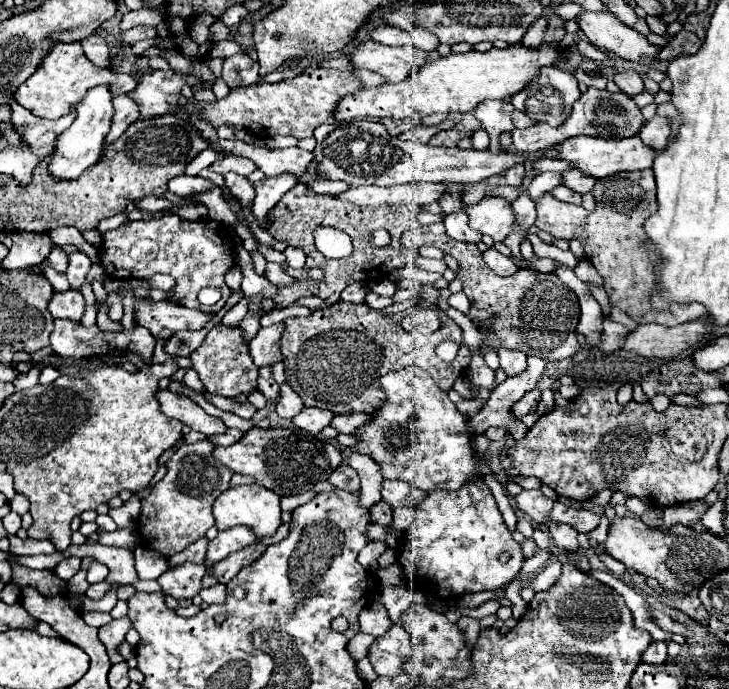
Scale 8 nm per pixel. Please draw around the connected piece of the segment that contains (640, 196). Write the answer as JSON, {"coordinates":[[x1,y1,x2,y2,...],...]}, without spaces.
{"coordinates":[[652,169,622,171,618,175,598,179,592,195,596,199,596,209,588,213,582,205,562,203,554,199,550,193,544,193,536,205,536,227,562,239,580,241,585,258,604,279,604,289,610,305,617,305,634,321,638,321,638,324,656,323,664,327,675,327,684,321,704,316,707,313,706,308,699,303,691,303,686,307,672,305,668,311,654,311,646,299,646,295,652,291,654,273,652,273,652,257,650,253,646,253,640,241,644,239,642,223,656,211,656,185]]}

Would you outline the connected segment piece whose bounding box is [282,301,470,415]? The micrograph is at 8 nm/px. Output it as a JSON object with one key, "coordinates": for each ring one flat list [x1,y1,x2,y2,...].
{"coordinates":[[336,303,336,305,332,305,330,309,322,309,322,311,314,311,310,317,292,317,292,319,288,319,286,321,286,331,284,331,284,335,282,335,282,361,284,361,284,367,286,367,286,383,300,395,300,399,304,401,304,405,306,407,320,407,320,409,330,409,330,411,334,411,334,413,356,413,356,411,362,411,362,413,374,413,374,411,378,411,380,407,382,407,382,403,384,403,384,393,382,393,382,389,380,389,380,377,382,375,386,375,388,371,396,371,396,369,404,369,406,365,418,365,418,367,422,367,422,369,426,369,426,371,430,371,432,373,432,377,436,379,436,383,444,389,444,391,450,391,452,389,452,385,454,385,454,381,460,377,460,365,462,365,462,369,464,369,464,365,470,361,470,351,466,349,466,347,462,347,460,349,460,353,458,353,458,357,452,361,452,363,444,363,444,361,440,361,438,357,436,357,436,353,434,353,434,349,436,349,436,345,440,343,440,341,444,341,444,339,450,339,450,335,444,335,442,331,436,331,436,333,432,333,432,335,420,335,420,333,410,333,410,331,406,331,404,327,402,327,402,319,407,315,407,311,400,312,395,314,394,317,386,317,386,315,382,315,382,313,378,313,376,309,370,309,366,303]]}

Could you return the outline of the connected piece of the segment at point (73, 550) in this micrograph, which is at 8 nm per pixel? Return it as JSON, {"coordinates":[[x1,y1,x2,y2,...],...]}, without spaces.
{"coordinates":[[94,543,94,545,70,545,62,555,76,555,76,557,94,557,98,559,100,563,106,563,110,573,108,577,94,585,94,587,88,587,88,597,90,599,102,599,108,589,114,585,114,583,134,583,138,579,136,575,136,569,134,569,134,555,132,551,128,549,120,549,120,547,106,547,106,545,100,545,100,543]]}

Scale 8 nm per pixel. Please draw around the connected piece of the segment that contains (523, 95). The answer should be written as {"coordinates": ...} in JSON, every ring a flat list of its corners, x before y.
{"coordinates":[[554,65,554,67,544,67,530,85,526,85,522,91,512,95,510,103,514,105,514,109,526,113,534,121,546,121,548,125,558,127,558,125,562,125,562,121,566,121,566,117,570,115,572,105,578,97,580,97,580,89,578,89,578,83,572,77,572,73,566,73]]}

